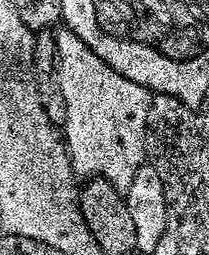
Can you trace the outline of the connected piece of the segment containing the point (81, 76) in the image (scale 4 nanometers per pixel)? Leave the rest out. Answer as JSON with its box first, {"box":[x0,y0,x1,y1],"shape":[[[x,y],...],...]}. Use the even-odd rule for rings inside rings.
{"box":[55,26,152,190],"shape":[[[66,26],[55,32],[58,64],[55,73],[65,96],[67,120],[62,131],[77,132],[81,130],[81,120],[87,116],[93,134],[107,134],[105,140],[115,140],[115,181],[114,188],[125,190],[133,182],[133,174],[143,165],[147,158],[147,119],[152,93],[137,82],[129,82],[117,70],[113,70],[73,30]]]}

